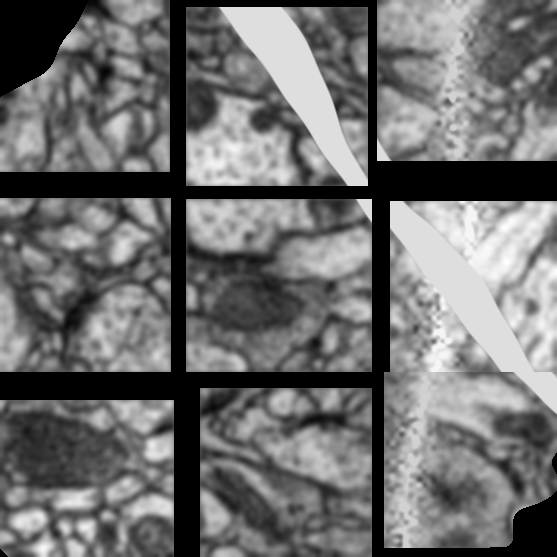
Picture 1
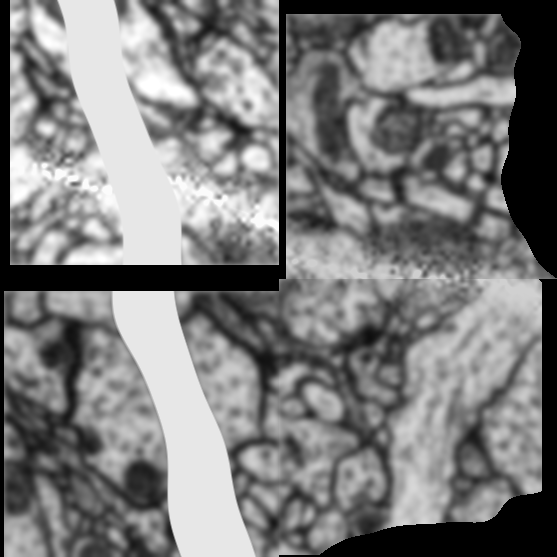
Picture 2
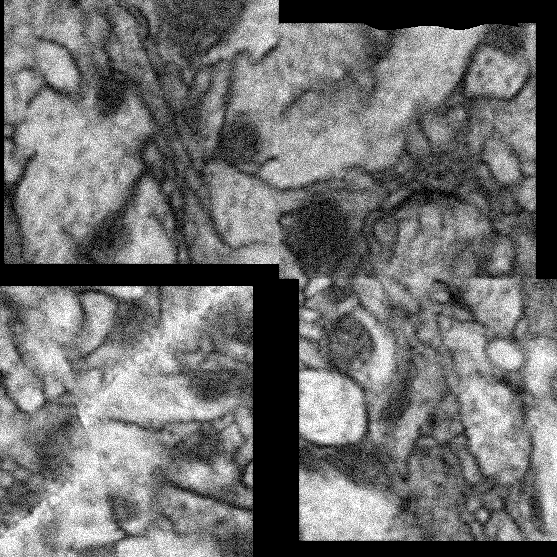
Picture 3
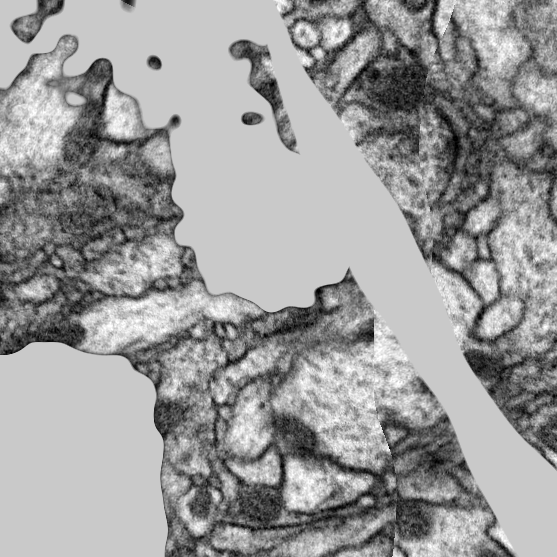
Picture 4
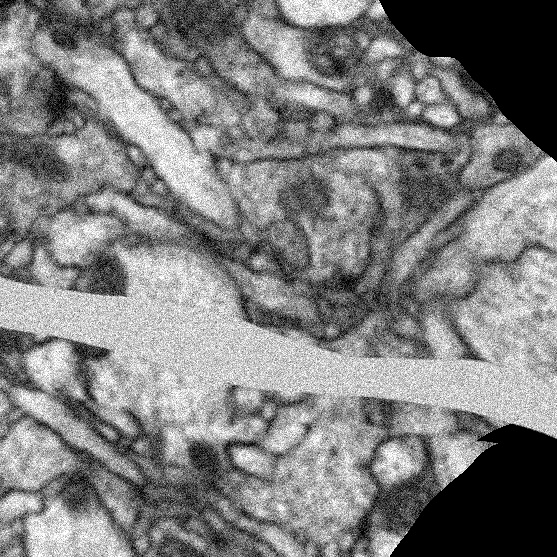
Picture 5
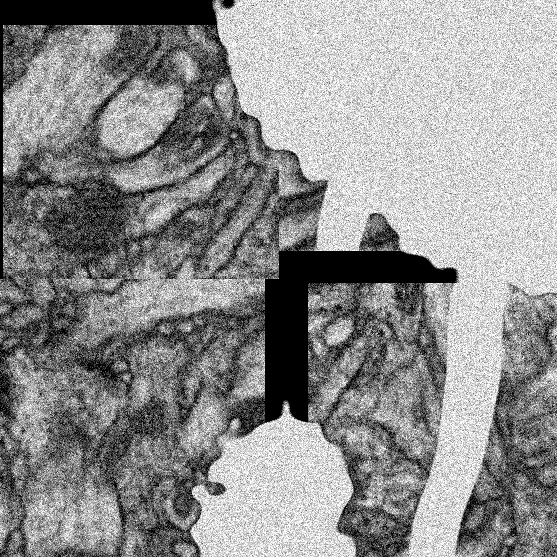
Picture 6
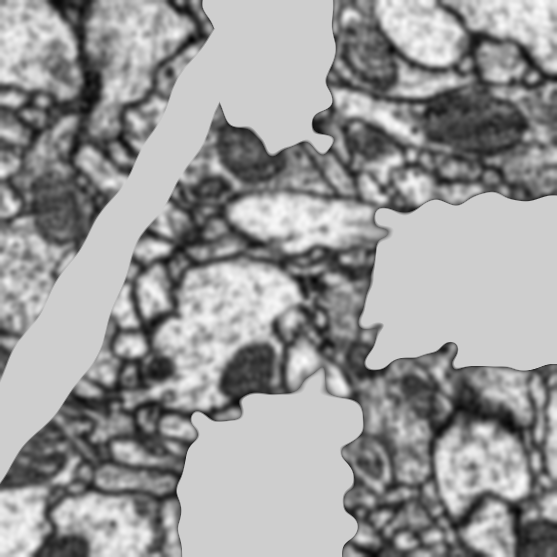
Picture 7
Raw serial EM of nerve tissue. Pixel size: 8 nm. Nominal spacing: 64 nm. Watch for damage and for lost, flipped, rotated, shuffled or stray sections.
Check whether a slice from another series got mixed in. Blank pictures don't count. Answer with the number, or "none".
none

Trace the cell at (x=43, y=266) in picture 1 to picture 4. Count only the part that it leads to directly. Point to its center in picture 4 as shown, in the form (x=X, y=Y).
(x=538, y=161)

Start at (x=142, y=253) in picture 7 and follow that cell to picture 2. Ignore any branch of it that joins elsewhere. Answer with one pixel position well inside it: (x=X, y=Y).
(x=326, y=404)

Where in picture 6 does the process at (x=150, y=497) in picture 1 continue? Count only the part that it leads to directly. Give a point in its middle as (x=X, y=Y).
(x=196, y=139)

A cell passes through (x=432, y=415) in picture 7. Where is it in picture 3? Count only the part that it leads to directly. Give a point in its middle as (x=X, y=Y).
(x=41, y=441)

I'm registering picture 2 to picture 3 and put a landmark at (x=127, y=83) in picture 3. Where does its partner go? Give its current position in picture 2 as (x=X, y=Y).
(x=132, y=490)

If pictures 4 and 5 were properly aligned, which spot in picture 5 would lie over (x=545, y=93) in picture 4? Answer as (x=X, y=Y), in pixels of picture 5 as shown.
(x=438, y=332)

